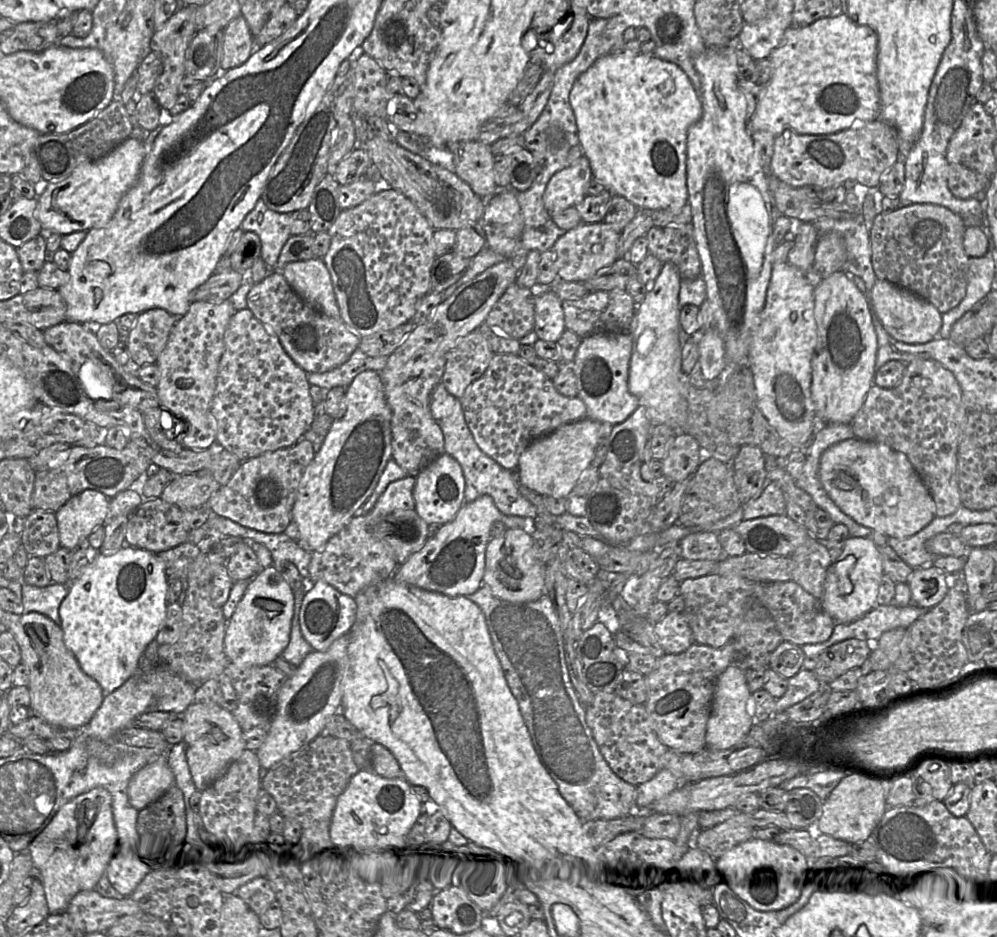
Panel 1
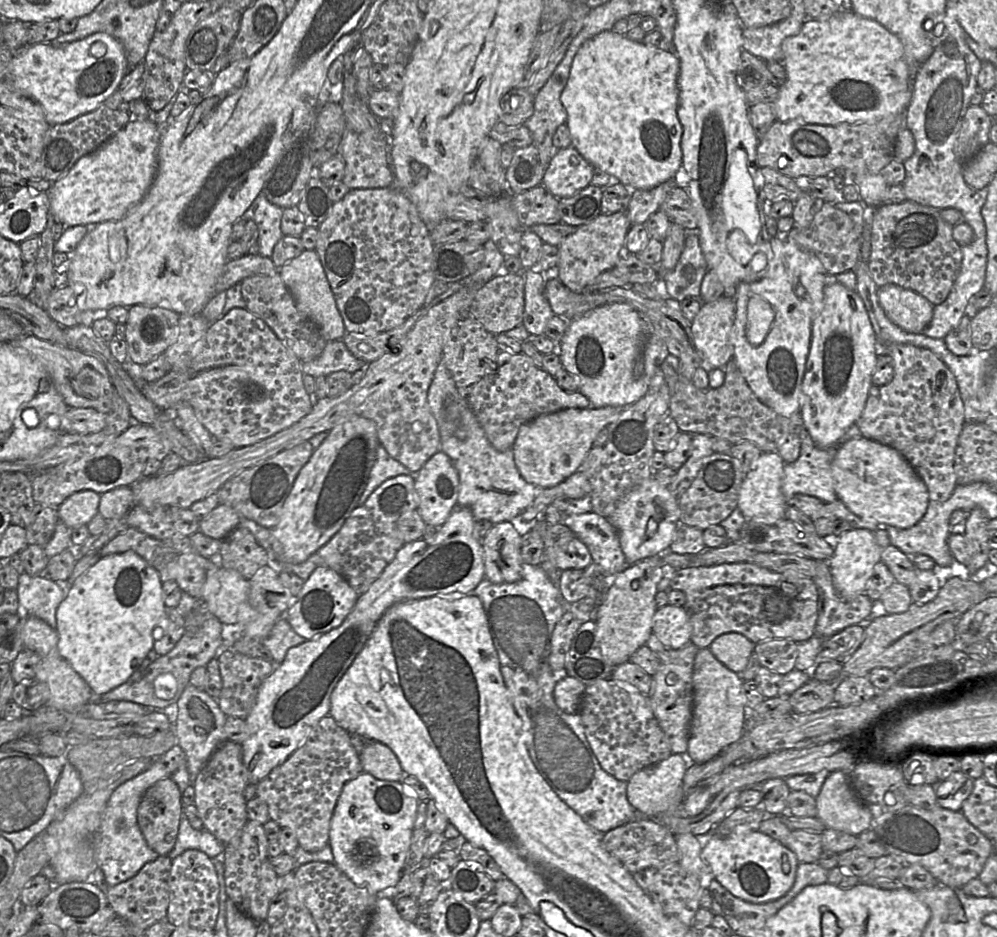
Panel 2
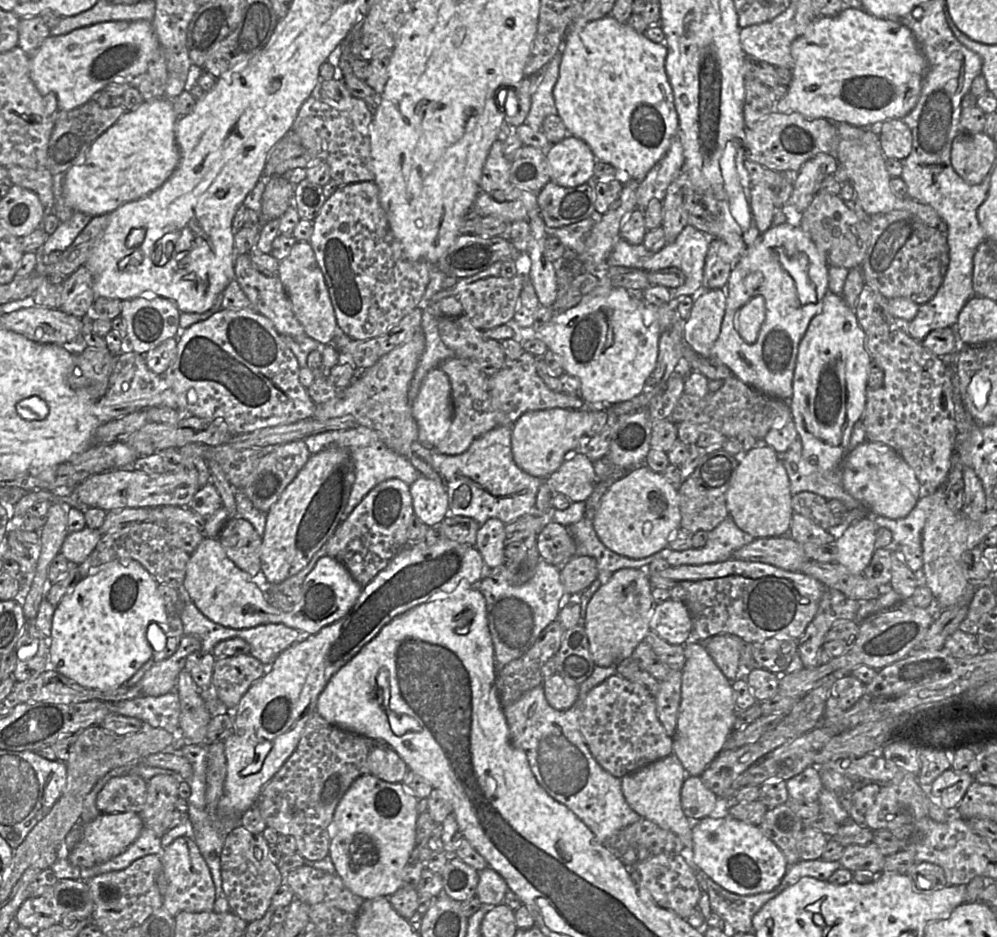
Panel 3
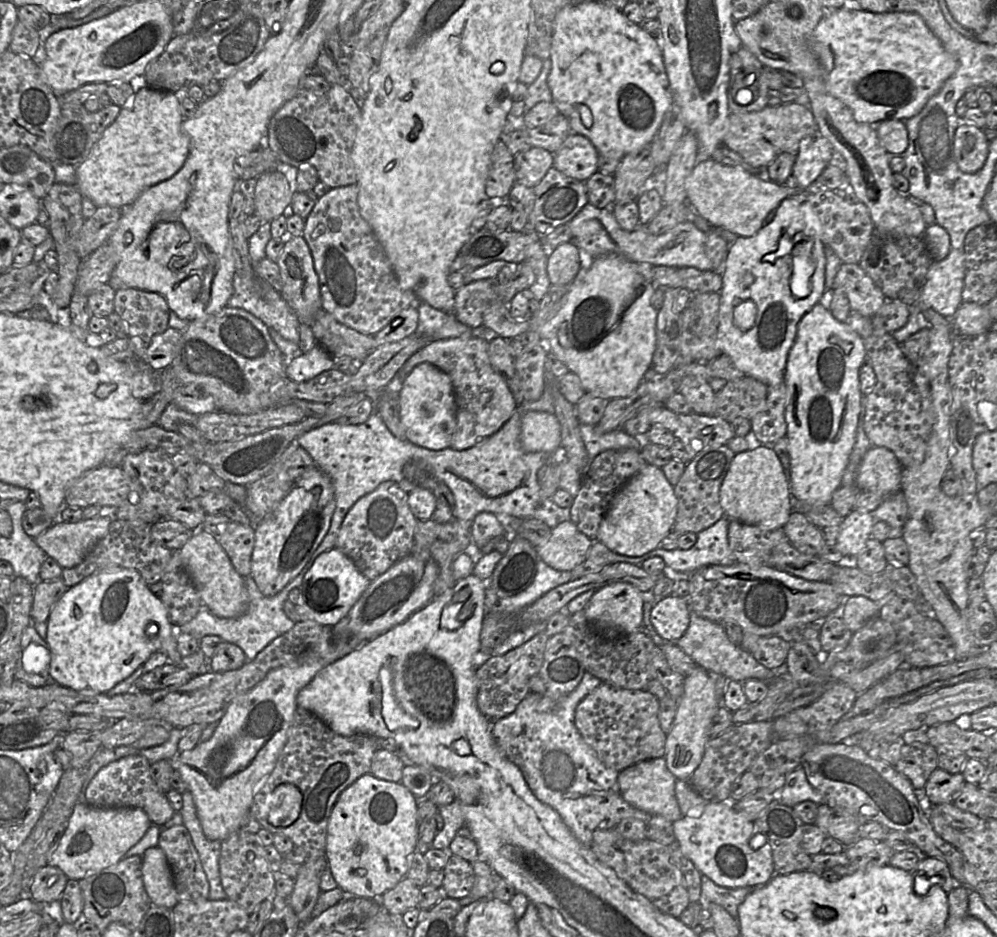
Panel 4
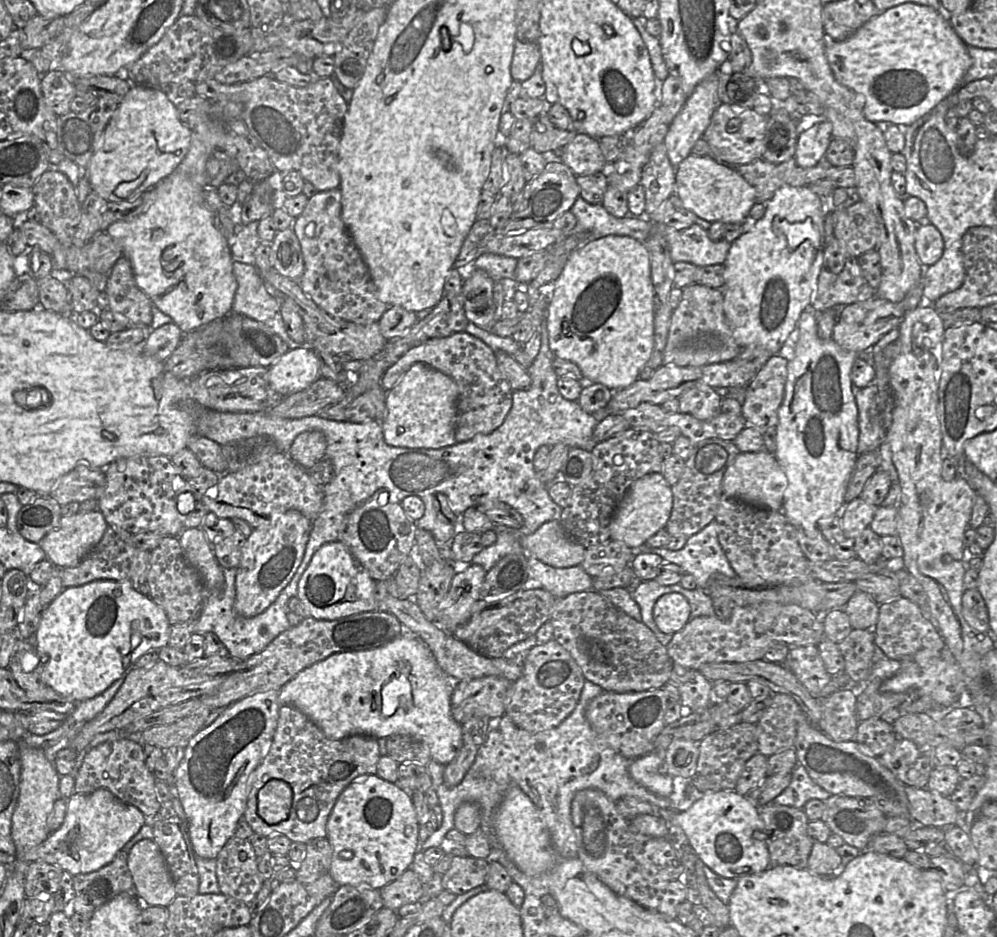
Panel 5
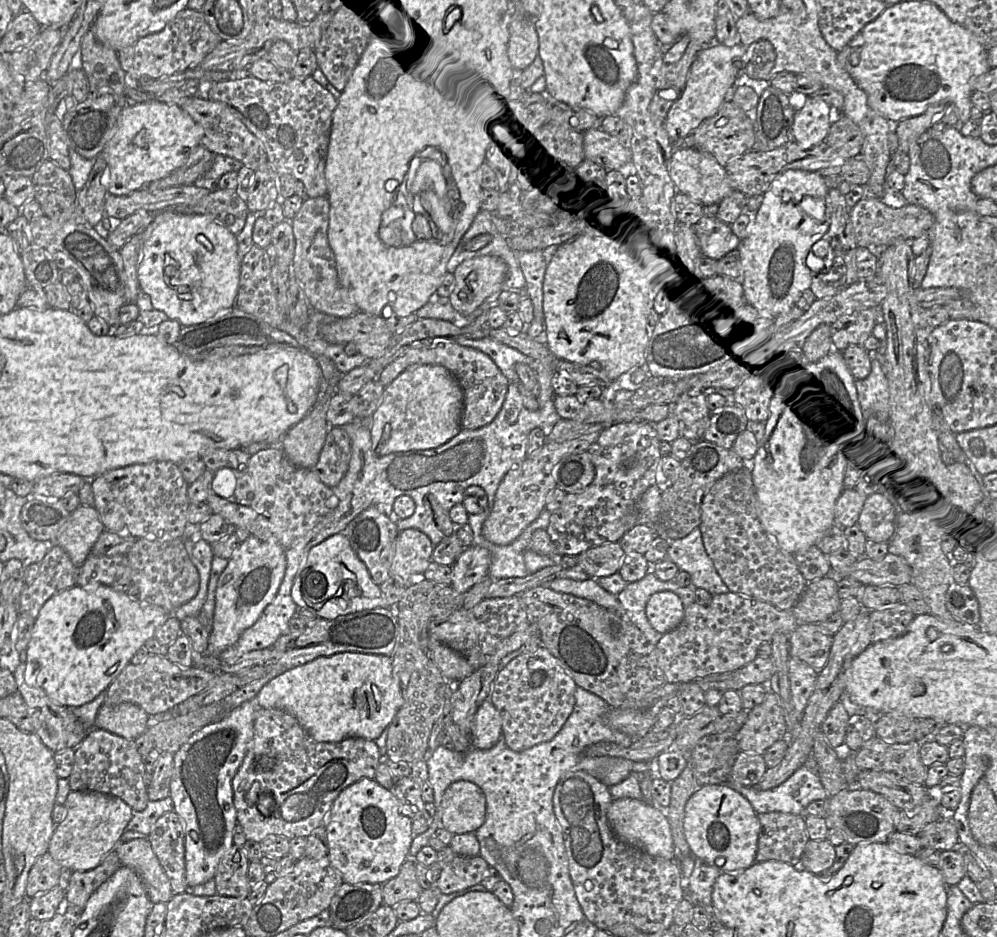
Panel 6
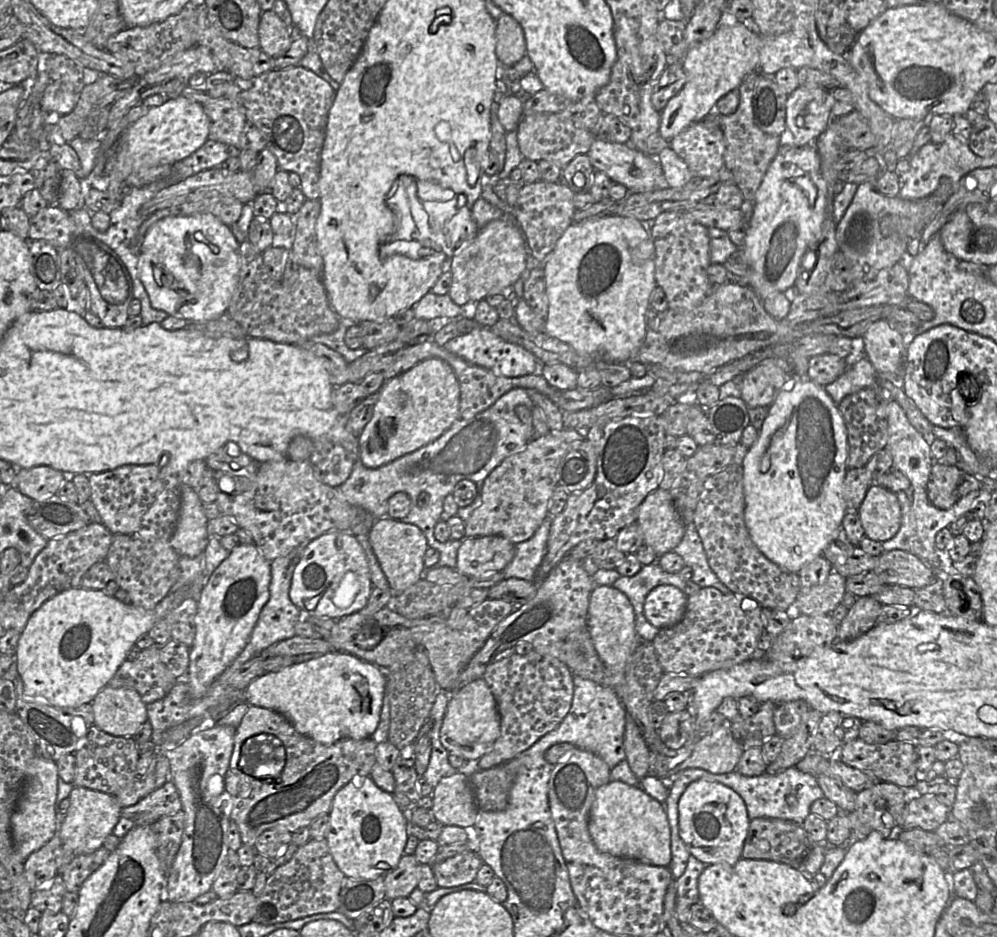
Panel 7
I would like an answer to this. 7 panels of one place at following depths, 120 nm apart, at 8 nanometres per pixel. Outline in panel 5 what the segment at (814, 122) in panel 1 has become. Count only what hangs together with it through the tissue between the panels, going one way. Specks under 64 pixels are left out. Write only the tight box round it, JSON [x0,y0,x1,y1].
[825,2,972,128]

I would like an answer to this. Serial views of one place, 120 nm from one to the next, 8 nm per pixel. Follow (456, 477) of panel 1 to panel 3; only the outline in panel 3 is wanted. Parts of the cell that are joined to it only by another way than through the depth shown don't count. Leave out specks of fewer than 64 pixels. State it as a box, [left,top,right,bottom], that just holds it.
[410,476,449,527]

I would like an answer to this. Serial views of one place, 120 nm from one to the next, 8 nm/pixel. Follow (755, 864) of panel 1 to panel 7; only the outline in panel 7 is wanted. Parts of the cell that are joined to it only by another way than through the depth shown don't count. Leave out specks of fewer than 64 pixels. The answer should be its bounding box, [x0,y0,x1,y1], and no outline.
[678,782,750,864]

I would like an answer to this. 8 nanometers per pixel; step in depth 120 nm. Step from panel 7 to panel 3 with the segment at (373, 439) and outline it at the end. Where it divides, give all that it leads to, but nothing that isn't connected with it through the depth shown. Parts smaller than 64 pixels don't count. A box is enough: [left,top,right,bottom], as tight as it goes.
[411,368,454,448]

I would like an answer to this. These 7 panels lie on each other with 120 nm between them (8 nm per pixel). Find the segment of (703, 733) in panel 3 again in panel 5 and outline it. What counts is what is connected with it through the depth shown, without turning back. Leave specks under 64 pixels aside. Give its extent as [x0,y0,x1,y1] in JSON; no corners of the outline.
[664,739,699,778]

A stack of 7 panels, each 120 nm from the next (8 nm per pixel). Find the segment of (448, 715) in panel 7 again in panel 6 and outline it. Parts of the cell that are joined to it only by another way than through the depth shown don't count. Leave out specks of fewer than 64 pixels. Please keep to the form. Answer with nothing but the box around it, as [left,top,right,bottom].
[471,698,502,750]

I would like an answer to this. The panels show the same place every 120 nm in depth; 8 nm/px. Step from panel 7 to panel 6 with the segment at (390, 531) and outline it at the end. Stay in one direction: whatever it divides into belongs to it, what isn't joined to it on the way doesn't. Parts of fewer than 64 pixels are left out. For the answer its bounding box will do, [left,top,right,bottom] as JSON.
[390,528,433,584]

